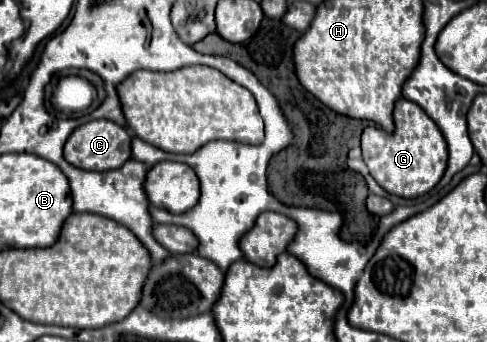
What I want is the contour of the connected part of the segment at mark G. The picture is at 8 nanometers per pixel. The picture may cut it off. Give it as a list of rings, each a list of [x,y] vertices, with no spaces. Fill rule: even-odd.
[[[400,99],[394,107],[394,131],[366,129],[362,133],[362,159],[376,179],[376,183],[388,193],[400,197],[416,197],[430,191],[446,171],[446,141],[438,125],[412,101]]]

